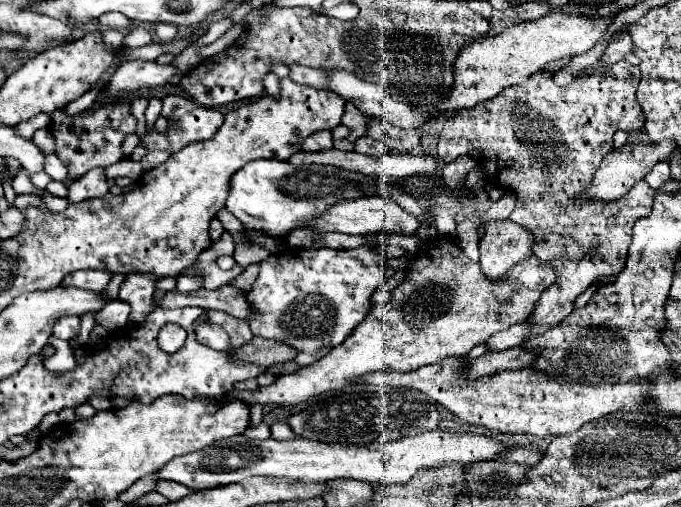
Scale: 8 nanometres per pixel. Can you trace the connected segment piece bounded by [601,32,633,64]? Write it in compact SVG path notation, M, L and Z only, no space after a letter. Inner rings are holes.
M625 32L625 36L621 36L621 40L613 40L613 44L607 46L607 52L603 54L603 64L615 64L619 60L625 58L627 52L631 52L633 48L633 42L631 42L631 36L629 32Z

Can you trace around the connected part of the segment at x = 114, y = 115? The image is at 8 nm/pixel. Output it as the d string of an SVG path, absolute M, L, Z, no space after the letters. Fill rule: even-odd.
M125 98L105 106L93 106L75 116L67 116L65 108L57 108L57 112L51 116L49 132L55 138L55 154L67 166L69 178L77 180L91 168L105 168L121 160L121 144L125 140L125 134L135 132L135 118L127 110Z

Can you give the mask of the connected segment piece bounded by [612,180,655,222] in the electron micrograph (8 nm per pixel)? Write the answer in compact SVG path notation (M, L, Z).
M645 180L637 182L635 188L629 190L625 197L612 201L621 210L621 212L617 212L617 218L636 222L639 218L649 216L651 206L653 206L653 196L655 196L655 190Z

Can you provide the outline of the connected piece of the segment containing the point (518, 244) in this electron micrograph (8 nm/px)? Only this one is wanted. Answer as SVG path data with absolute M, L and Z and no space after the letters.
M489 220L479 240L481 268L491 280L499 280L511 266L533 256L533 234L513 220Z

